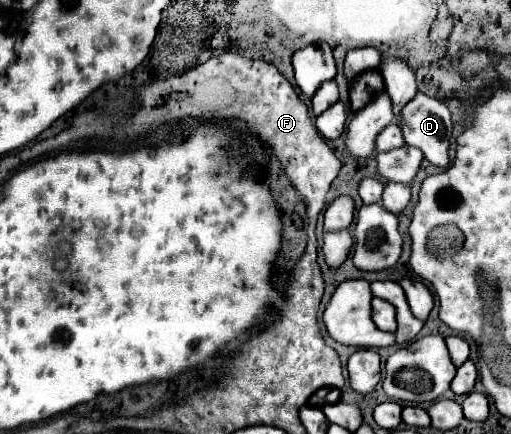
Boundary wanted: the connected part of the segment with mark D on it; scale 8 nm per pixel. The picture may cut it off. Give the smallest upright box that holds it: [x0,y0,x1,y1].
[401,92,453,168]

